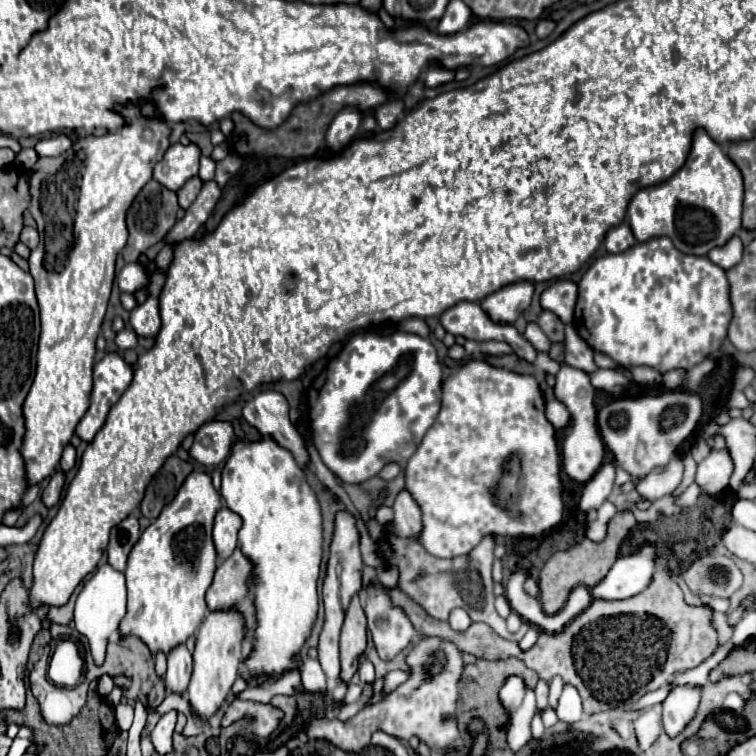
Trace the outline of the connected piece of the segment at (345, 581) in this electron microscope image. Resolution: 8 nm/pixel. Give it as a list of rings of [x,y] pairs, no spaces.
[[[337,513],[333,543],[331,543],[331,557],[327,563],[327,577],[323,583],[325,625],[317,645],[317,659],[329,679],[339,679],[339,633],[341,633],[345,611],[351,599],[361,591],[361,569],[363,569],[363,557],[359,551],[359,531],[355,527],[355,519],[349,513]]]

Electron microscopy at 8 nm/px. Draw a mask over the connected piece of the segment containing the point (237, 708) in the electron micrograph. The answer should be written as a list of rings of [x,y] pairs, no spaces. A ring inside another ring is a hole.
[[[233,701],[233,705],[227,709],[221,725],[229,725],[241,717],[255,717],[255,727],[257,735],[267,737],[271,731],[279,725],[279,719],[282,719],[284,713],[279,708],[272,706],[270,703],[255,703],[255,701]]]

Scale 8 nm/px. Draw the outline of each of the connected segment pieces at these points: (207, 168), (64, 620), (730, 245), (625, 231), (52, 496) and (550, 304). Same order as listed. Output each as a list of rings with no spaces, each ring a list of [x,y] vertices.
[[[201,157],[201,169],[199,175],[203,181],[209,181],[215,175],[215,161],[211,157]]]
[[[77,591],[73,593],[73,597],[61,605],[61,607],[53,607],[49,611],[49,621],[53,623],[61,623],[61,625],[67,625],[71,619],[73,619],[73,607],[75,607],[75,597],[77,597]]]
[[[733,235],[725,245],[715,247],[713,251],[709,251],[707,257],[715,265],[719,265],[723,269],[729,269],[729,267],[733,267],[733,265],[737,265],[741,261],[741,255],[743,255],[743,243],[741,243],[741,239],[737,235]]]
[[[623,221],[623,223],[619,223],[619,225],[615,225],[615,227],[611,227],[607,231],[603,243],[605,243],[609,253],[621,253],[621,251],[633,247],[637,241],[635,241],[635,237],[633,237],[633,233],[629,229],[629,223]]]
[[[57,471],[57,473],[51,477],[49,485],[43,489],[43,503],[45,503],[47,509],[51,509],[51,507],[61,499],[63,485],[65,485],[65,477],[63,477],[61,471]]]
[[[569,279],[555,281],[541,295],[541,307],[553,311],[563,323],[571,323],[575,301],[577,301],[577,283]]]

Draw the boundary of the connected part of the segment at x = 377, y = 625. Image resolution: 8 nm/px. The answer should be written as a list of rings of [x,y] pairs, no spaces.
[[[367,589],[363,609],[367,615],[367,627],[373,637],[373,645],[383,661],[397,657],[415,639],[415,629],[405,613],[393,607],[381,589]]]

